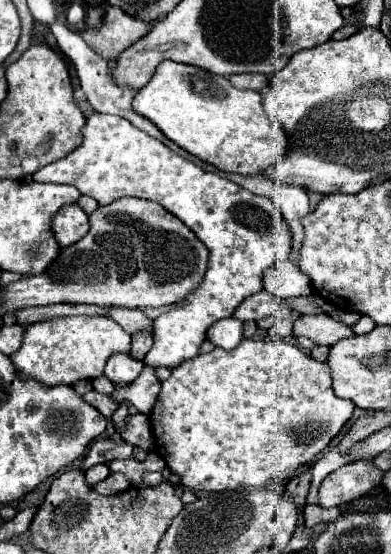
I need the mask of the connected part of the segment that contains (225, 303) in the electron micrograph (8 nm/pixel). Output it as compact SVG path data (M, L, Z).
M94 112L86 118L82 132L84 142L74 152L40 168L32 178L36 182L76 186L100 206L112 204L122 196L154 200L180 218L210 252L208 270L196 290L154 320L154 344L144 364L176 368L184 360L198 356L200 344L214 322L232 316L248 296L264 290L264 272L274 262L290 256L292 232L270 198L256 196L218 174L204 172L156 138L134 128L126 118Z

